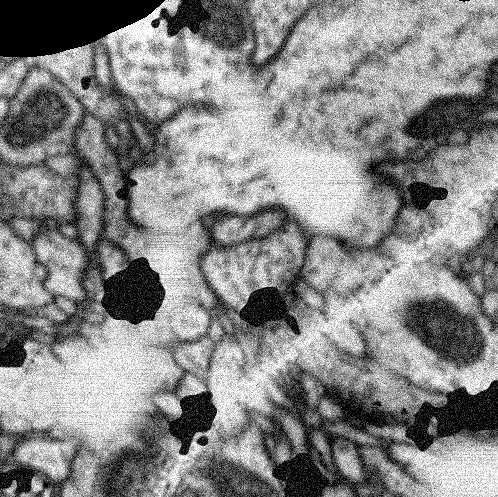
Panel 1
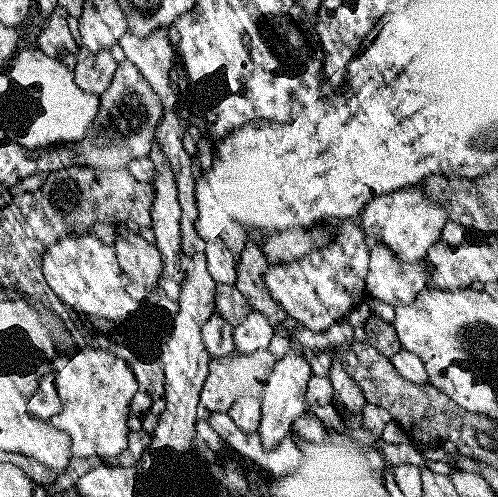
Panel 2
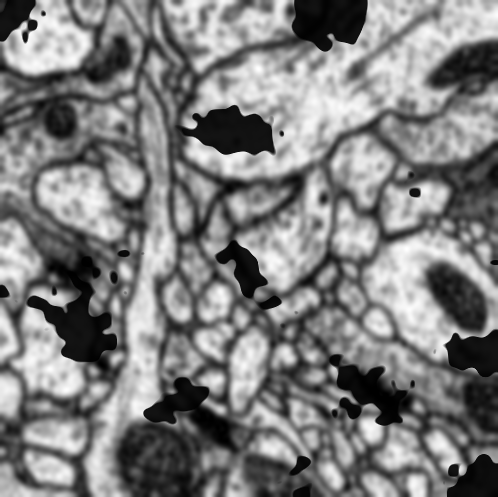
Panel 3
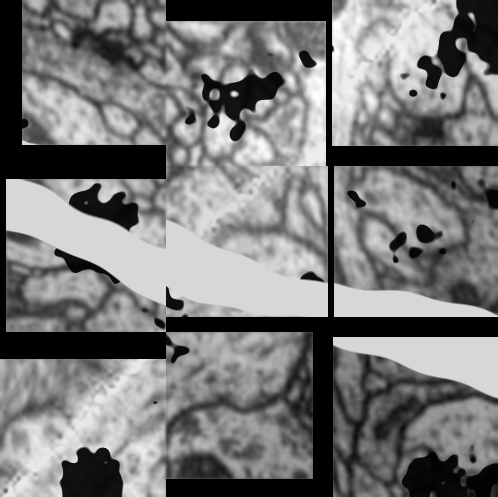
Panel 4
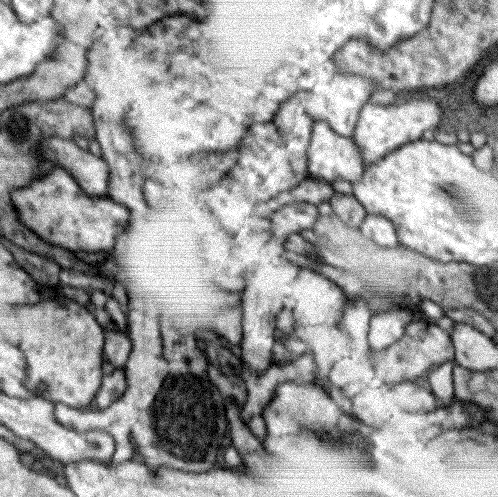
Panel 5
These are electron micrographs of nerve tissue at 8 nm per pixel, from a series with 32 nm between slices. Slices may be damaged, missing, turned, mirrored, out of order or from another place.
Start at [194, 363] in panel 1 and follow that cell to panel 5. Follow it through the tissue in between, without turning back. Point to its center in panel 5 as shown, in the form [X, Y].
[230, 268]

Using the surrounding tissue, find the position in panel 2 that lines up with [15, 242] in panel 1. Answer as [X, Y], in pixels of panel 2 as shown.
[99, 248]

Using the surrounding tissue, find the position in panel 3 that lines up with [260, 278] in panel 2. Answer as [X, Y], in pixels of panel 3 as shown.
[225, 237]

